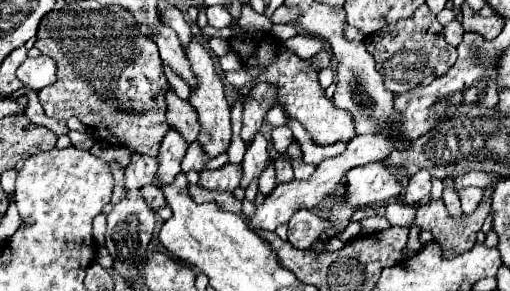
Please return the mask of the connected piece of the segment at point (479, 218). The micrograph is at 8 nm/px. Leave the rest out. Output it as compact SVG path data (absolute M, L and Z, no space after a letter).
M484 189L484 201L472 215L464 215L460 219L450 217L444 201L428 201L416 209L414 225L420 231L430 231L436 241L446 241L448 249L468 251L476 243L476 233L482 229L482 223L488 215L488 189Z

